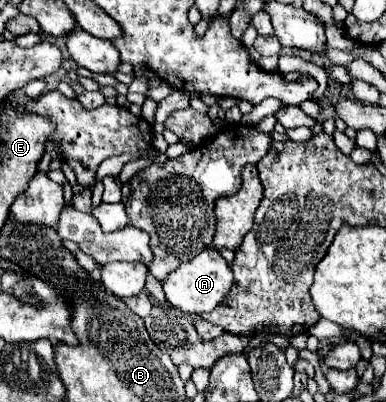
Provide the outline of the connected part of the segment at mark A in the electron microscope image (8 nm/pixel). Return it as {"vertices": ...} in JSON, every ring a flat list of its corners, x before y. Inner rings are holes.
{"vertices":[[205,248,205,252,197,254,193,260,181,264,163,280,163,290,167,300,189,314,205,314,211,312,233,286,233,272,223,256,215,248]]}

